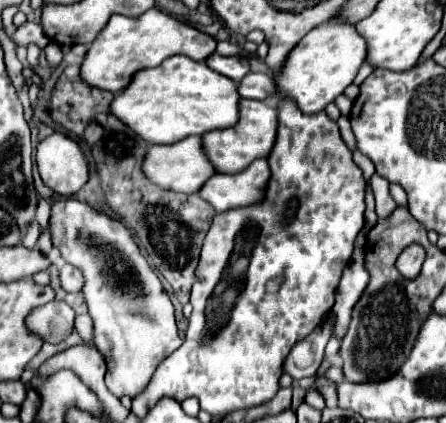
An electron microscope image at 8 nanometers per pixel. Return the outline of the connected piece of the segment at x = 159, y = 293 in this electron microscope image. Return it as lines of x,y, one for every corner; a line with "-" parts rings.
78,200
54,202
50,234
62,258
84,274
82,294
94,324
96,348
106,358
108,390
114,396
140,394
156,366
182,344
174,320
174,306
158,276
122,222

